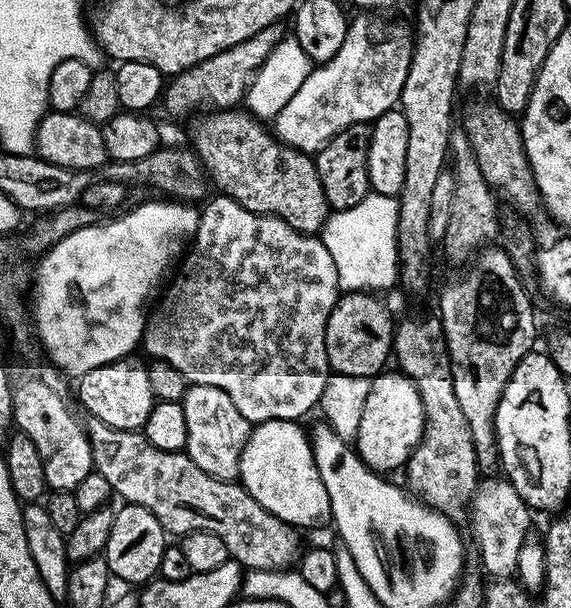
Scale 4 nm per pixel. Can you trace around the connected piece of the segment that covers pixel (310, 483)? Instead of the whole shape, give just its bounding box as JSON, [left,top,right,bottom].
[239,420,333,530]

